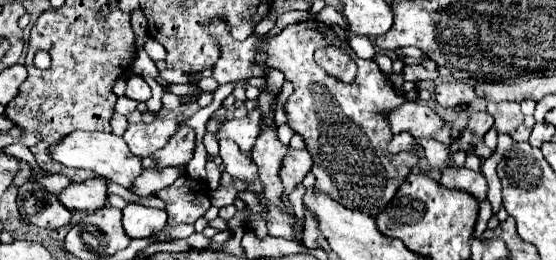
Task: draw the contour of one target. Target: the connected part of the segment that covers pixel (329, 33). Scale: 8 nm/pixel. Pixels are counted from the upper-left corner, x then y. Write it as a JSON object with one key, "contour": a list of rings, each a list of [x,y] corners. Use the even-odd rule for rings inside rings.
{"contour":[[[318,20],[290,24],[268,42],[264,36],[250,34],[250,38],[242,42],[230,40],[226,46],[222,46],[220,58],[212,68],[212,76],[218,84],[228,84],[234,80],[248,80],[252,76],[266,76],[266,70],[270,68],[282,72],[284,78],[294,86],[294,92],[284,102],[288,126],[306,142],[306,150],[314,160],[312,172],[316,174],[318,190],[330,194],[330,198],[342,206],[362,210],[374,218],[374,214],[384,210],[384,206],[392,200],[400,184],[410,174],[410,168],[420,160],[414,154],[392,156],[386,150],[392,134],[382,114],[386,114],[386,110],[394,110],[394,106],[400,106],[406,102],[406,98],[394,90],[374,60],[356,58],[356,54],[350,50],[346,50],[346,54],[350,54],[358,66],[354,82],[346,84],[328,76],[314,62],[314,50],[320,46],[346,48],[348,44],[342,42],[330,26]],[[256,54],[266,54],[268,58],[256,64]]]}

